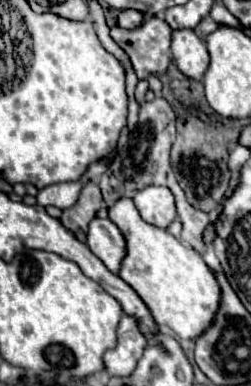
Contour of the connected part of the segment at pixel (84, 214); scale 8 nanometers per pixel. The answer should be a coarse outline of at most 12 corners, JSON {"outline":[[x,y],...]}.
{"outline":[[86,182],[74,206],[62,212],[62,224],[86,242],[88,222],[102,206],[96,182]]}

